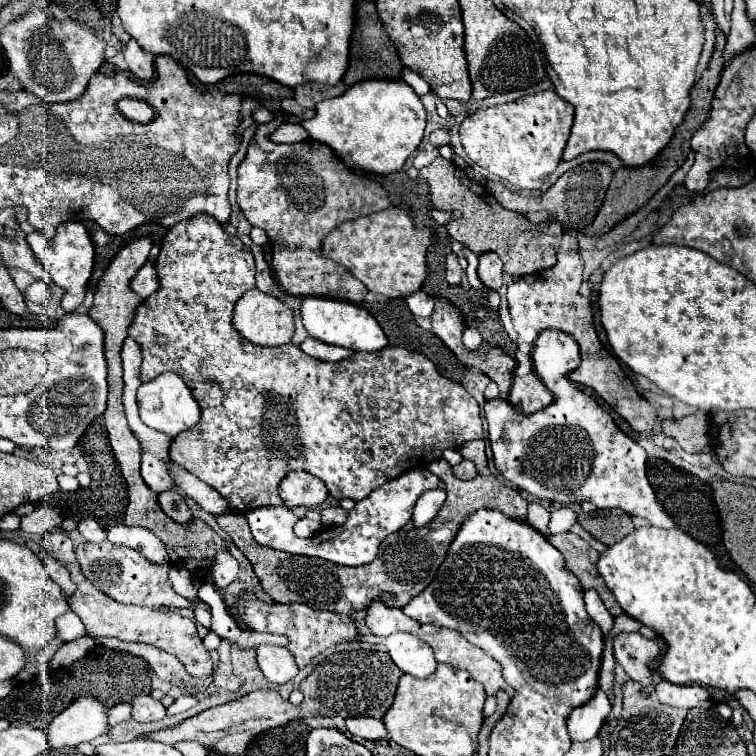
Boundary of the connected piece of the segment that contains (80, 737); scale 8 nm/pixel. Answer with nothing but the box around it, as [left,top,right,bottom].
[46,697,108,749]

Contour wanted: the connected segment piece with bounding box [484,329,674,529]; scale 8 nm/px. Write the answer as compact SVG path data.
M546 329L540 333L540 337L534 343L532 361L534 361L536 375L552 391L554 403L532 415L524 415L522 411L516 411L512 403L506 399L486 401L484 415L488 421L488 441L494 453L494 465L498 473L504 475L504 479L514 483L516 487L532 493L538 499L556 501L560 505L592 501L598 509L622 509L628 515L648 519L656 527L664 527L664 529L674 527L672 517L658 503L656 493L650 487L650 481L646 477L646 451L618 429L610 413L602 409L594 397L578 391L576 385L568 379L568 373L576 367L570 361L578 361L578 357L580 357L578 343L570 335Z

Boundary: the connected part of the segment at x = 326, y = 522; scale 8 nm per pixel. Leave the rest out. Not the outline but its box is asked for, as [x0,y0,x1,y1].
[320,507,346,527]

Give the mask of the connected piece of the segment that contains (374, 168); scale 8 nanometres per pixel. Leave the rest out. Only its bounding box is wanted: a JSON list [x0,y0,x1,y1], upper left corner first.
[302,79,426,175]

